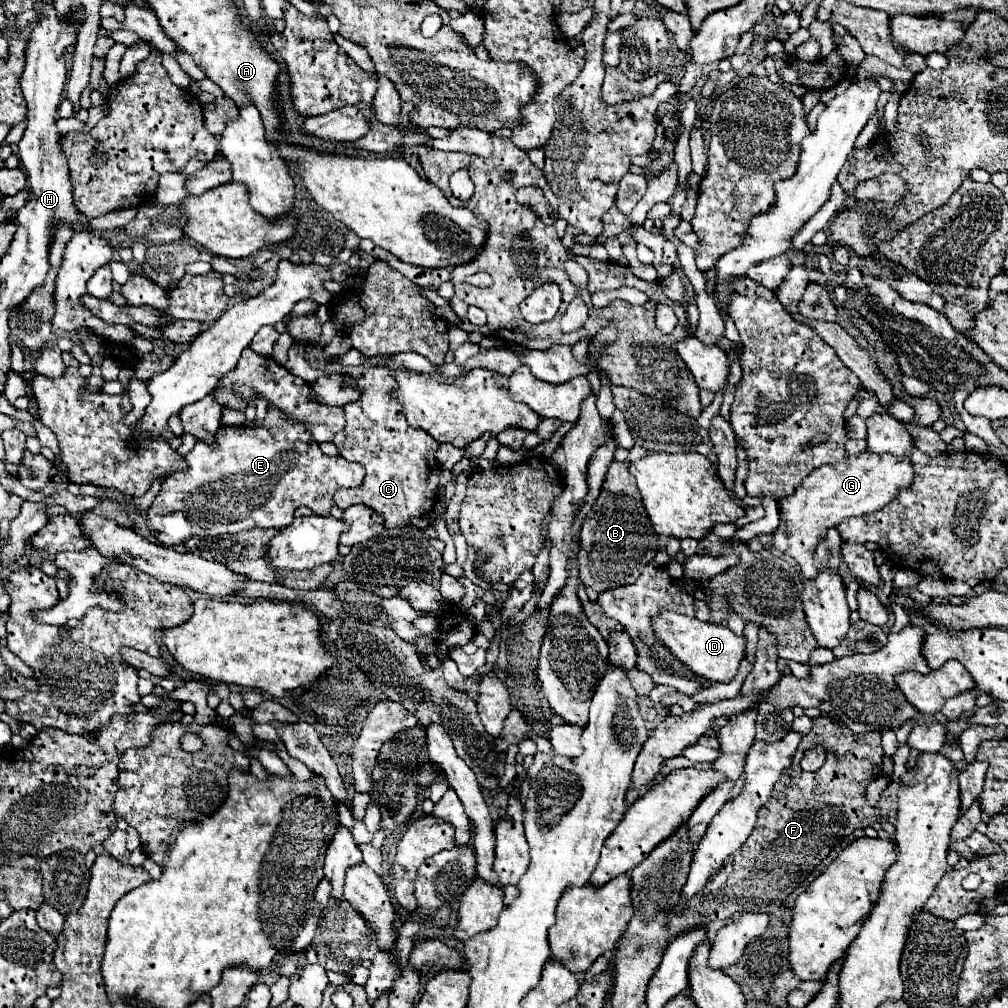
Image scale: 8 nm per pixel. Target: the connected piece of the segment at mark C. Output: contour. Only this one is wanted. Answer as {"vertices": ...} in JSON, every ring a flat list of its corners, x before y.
{"vertices":[[387,367,369,369,363,377,347,377,363,389,359,401,349,403,345,409,347,425,335,435,333,443,343,459,357,459,365,467,365,479,359,487,339,489,335,493,335,505,347,509,349,505,363,503,385,515,385,529,401,527,409,517,427,515,435,505,435,491,439,487,439,465,435,451,439,443,423,429,413,429,399,405,391,395,397,391,393,371]]}

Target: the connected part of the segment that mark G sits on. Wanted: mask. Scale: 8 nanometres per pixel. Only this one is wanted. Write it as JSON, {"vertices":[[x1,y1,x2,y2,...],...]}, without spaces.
{"vertices":[[869,447,865,453,847,455,847,463,829,463,817,467,803,479,799,487,795,487,793,495,779,499,781,523,773,533,771,545,775,549,783,549,785,555,793,557,799,563,803,577,811,579,817,575,817,569,813,565,813,551,827,535,827,529,837,527,847,517,879,511,889,501,893,501,901,489,911,485,913,477,915,469,909,455,903,459,887,453,877,455,871,453]]}

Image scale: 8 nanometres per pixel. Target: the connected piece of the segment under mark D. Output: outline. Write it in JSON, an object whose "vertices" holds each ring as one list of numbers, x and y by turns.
{"vertices":[[663,611,659,617,655,617,653,623,655,635,671,649,671,653,685,663,693,673,719,683,729,683,737,671,741,661,745,659,745,637,735,635,727,625,715,625,715,623,703,623,699,619]]}

